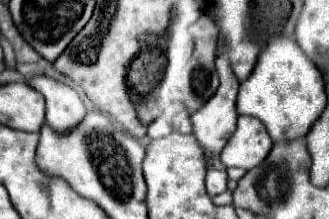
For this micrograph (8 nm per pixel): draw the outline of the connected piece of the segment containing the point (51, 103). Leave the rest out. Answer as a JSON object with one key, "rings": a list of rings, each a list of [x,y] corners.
{"rings":[[[44,75],[34,77],[30,85],[46,99],[46,123],[50,129],[68,135],[84,121],[86,107],[72,87]]]}

